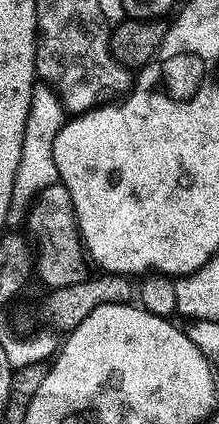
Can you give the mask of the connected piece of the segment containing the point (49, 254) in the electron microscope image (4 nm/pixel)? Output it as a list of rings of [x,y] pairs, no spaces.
[[[61,184],[50,186],[49,192],[42,191],[36,195],[27,212],[27,234],[31,237],[29,246],[33,251],[34,277],[39,277],[52,291],[84,279],[83,254],[77,243],[74,214],[67,189]]]

